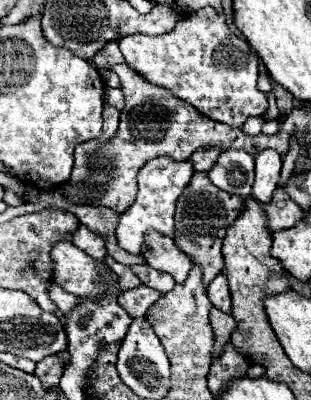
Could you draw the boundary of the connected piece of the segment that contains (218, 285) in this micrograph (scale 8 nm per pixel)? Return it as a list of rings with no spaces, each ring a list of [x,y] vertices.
[[[224,273],[216,275],[210,283],[208,283],[208,297],[212,301],[214,307],[222,309],[222,311],[230,311],[230,291],[228,291],[228,279]]]

